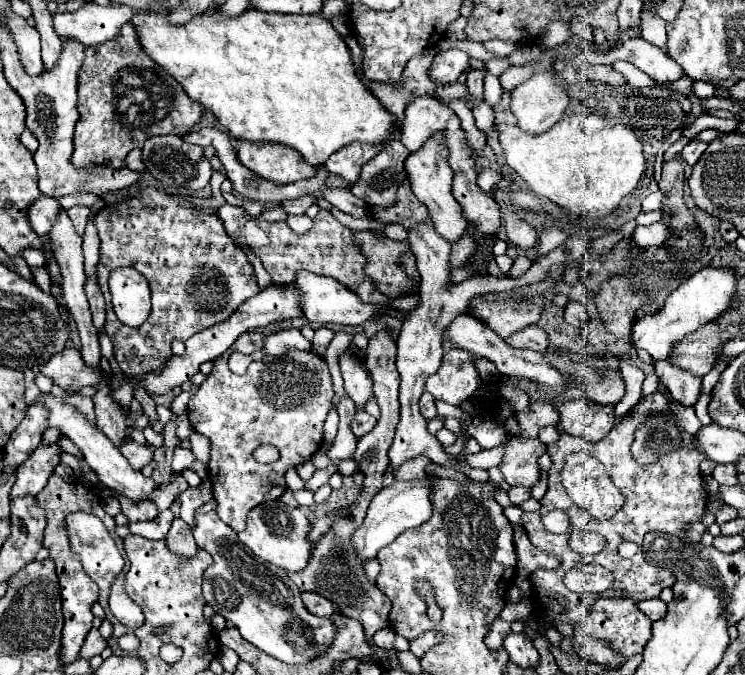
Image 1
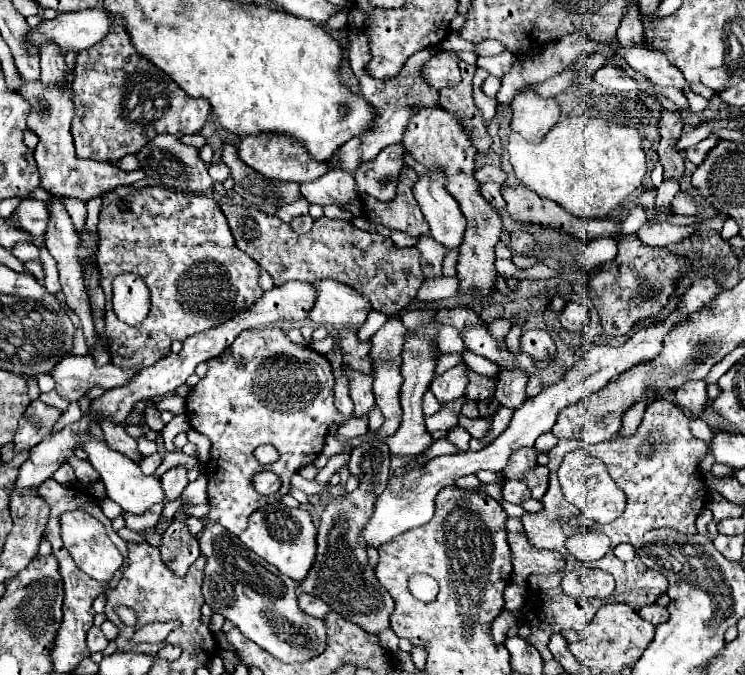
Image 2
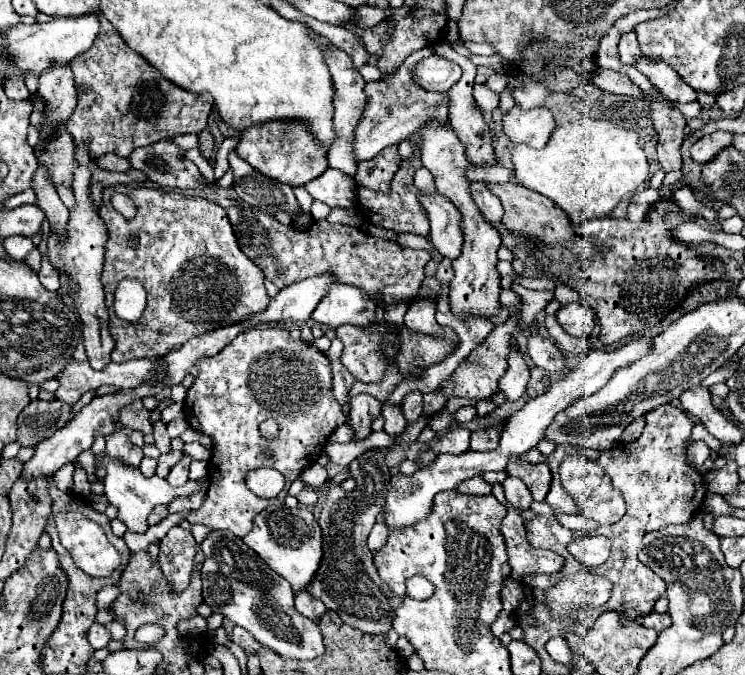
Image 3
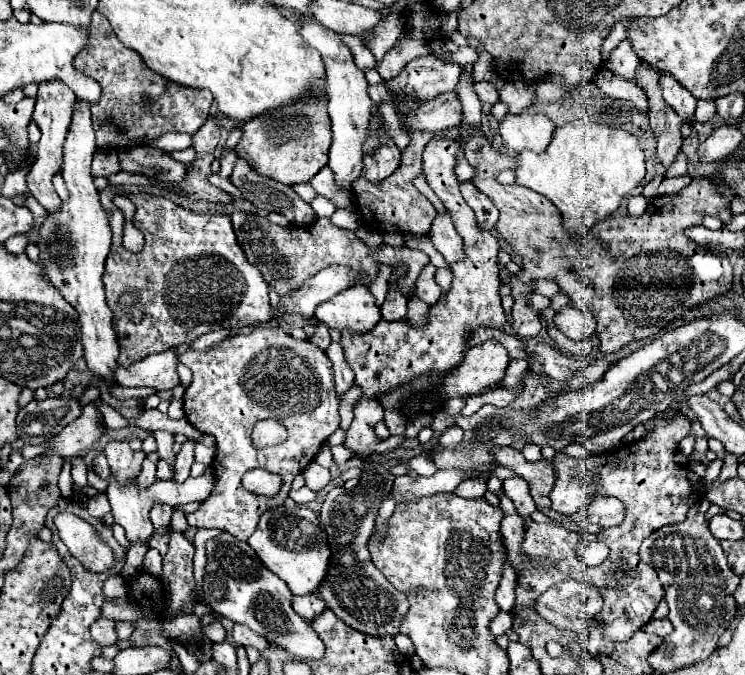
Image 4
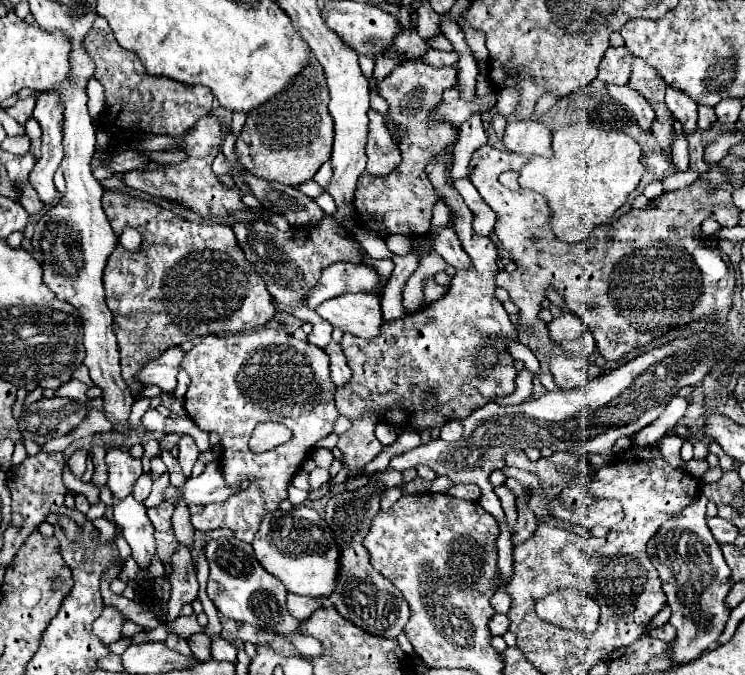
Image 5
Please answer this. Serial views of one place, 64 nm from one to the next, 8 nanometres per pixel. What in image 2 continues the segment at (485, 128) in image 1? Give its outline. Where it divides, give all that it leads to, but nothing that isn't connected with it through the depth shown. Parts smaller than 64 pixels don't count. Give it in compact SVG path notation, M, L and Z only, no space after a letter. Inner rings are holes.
M478 88L478 90L474 90L474 102L476 102L476 106L478 106L478 110L482 112L482 116L484 116L486 122L494 118L494 114L496 114L496 104L498 104L496 98L486 96L486 94L482 92L482 88Z

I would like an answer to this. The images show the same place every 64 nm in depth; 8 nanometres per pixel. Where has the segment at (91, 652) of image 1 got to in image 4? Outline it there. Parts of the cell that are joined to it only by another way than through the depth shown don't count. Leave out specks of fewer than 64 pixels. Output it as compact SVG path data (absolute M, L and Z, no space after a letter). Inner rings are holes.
M98 618L92 624L92 638L100 644L100 646L110 646L118 642L116 636L116 622L108 620L108 618Z

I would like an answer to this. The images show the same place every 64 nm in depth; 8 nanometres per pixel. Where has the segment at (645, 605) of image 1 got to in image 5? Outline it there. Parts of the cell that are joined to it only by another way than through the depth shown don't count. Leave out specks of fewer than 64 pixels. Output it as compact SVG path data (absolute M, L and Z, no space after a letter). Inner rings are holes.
M664 624L664 626L656 628L656 630L652 630L650 636L652 636L652 638L660 638L660 640L664 640L666 644L672 644L674 638L676 638L676 630L674 630L670 624Z

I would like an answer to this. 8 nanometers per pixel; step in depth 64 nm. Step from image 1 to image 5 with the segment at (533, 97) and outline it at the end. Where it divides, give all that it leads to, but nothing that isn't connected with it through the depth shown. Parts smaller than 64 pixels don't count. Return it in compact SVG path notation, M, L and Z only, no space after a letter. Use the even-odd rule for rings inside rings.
M520 120L506 126L504 144L508 152L552 158L552 134L538 120Z

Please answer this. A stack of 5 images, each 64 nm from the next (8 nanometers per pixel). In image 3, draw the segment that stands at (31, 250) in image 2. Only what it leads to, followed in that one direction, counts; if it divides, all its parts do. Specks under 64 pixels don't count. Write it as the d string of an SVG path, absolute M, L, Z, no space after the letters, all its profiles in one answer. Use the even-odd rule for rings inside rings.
M14 236L14 238L6 238L6 240L4 240L4 248L6 248L6 252L8 252L14 260L22 260L22 258L28 256L28 252L34 248L34 244L32 244L30 238Z

